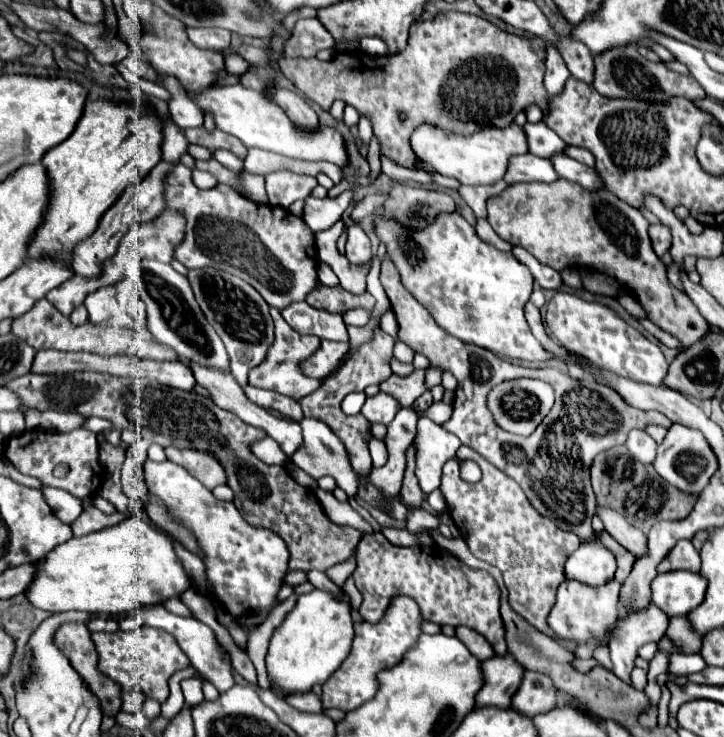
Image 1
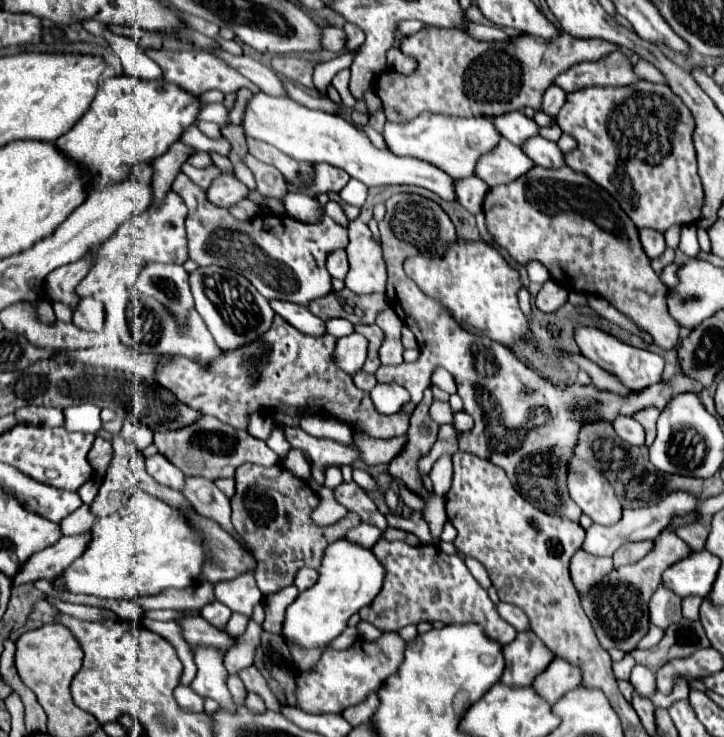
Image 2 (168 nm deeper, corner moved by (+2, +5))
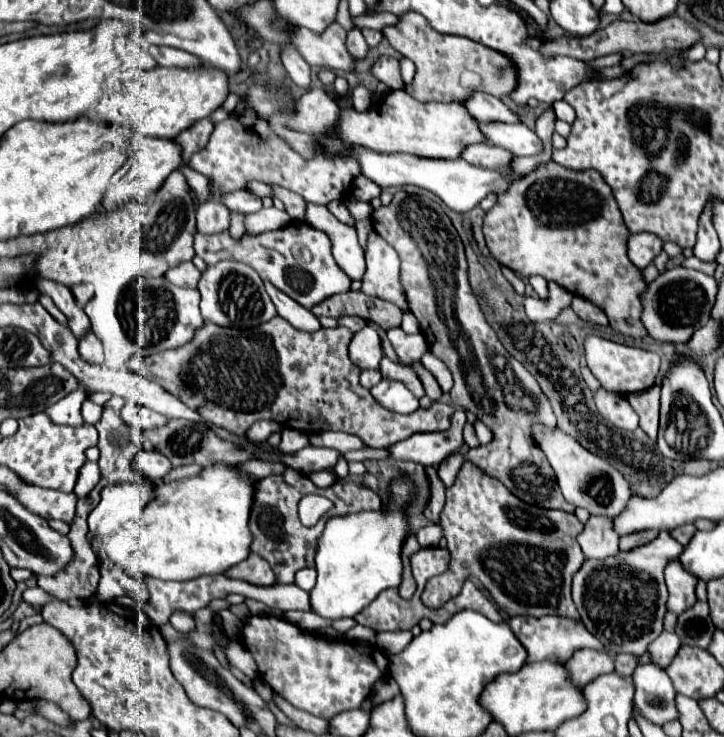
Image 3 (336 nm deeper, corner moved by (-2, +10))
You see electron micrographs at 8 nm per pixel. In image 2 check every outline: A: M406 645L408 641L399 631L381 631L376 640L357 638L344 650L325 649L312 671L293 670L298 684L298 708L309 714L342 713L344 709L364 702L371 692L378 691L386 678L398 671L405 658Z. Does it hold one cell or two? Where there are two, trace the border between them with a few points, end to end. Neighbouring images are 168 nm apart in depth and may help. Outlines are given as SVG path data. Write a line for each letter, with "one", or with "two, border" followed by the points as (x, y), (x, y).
A: one

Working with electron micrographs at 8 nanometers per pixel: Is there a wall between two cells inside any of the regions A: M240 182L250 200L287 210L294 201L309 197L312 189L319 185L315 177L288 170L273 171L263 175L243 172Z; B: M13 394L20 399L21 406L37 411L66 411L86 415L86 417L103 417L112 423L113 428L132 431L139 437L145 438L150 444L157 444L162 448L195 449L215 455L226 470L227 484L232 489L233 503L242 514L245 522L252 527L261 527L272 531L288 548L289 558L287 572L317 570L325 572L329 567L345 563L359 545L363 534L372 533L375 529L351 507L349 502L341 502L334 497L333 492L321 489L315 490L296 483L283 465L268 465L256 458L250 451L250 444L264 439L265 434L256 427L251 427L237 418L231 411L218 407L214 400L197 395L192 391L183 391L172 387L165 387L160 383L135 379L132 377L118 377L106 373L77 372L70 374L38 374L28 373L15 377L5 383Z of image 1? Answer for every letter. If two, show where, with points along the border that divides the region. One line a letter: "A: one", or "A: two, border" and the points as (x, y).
A: two, border (263, 175), (264, 193), (267, 203)
B: two, border (315, 490), (314, 494), (319, 505), (334, 522), (338, 525), (349, 525), (363, 533)

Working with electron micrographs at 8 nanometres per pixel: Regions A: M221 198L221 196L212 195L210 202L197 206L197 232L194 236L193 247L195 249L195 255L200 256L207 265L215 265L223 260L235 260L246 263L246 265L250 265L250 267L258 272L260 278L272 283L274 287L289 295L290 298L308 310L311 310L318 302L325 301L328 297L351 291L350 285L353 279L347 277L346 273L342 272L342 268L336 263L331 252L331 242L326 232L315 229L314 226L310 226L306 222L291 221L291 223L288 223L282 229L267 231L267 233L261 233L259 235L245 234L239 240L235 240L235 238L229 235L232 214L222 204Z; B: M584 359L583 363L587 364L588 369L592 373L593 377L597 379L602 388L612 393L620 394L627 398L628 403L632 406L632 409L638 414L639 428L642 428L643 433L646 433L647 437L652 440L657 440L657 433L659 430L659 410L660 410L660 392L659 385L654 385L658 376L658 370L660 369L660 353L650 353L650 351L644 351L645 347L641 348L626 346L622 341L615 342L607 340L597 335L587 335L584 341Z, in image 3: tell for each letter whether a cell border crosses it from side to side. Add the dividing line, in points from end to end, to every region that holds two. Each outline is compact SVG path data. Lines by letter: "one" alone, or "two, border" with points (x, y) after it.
A: two, border (228, 230), (226, 229), (214, 234), (197, 232)
B: two, border (653, 385), (639, 392), (631, 392), (625, 396)

